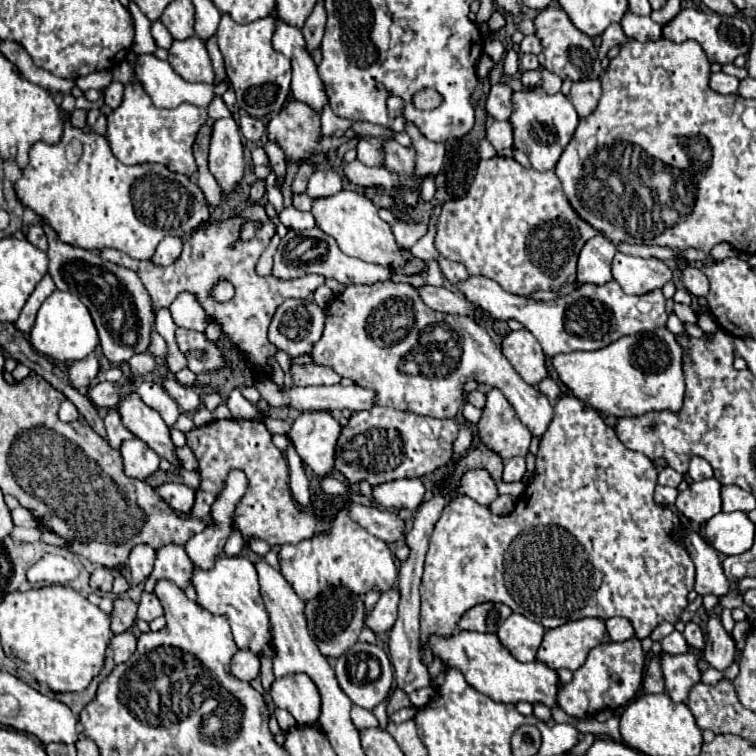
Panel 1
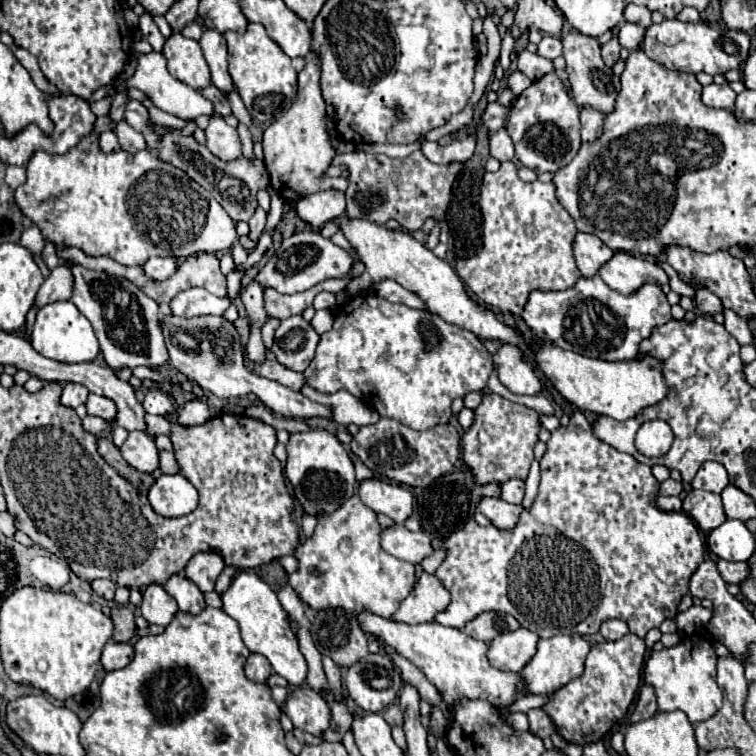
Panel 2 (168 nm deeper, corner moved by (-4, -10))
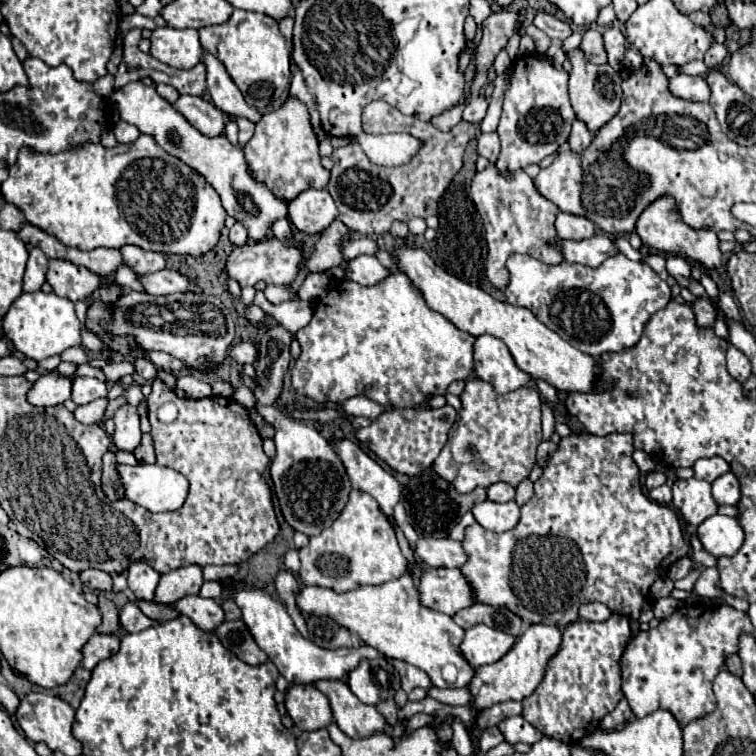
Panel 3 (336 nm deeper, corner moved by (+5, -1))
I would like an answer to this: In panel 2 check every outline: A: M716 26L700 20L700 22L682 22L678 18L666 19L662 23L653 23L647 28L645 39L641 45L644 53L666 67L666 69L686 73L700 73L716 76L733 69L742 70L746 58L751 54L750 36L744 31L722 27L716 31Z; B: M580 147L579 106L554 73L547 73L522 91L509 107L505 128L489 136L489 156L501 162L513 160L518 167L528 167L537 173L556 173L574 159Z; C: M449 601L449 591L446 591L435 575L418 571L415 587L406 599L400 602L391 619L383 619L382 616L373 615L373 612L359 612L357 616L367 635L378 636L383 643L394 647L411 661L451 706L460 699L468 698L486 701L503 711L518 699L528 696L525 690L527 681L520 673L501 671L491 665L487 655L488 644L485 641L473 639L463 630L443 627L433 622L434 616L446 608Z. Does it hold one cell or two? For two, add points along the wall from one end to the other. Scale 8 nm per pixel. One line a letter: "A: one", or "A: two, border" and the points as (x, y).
A: one
B: two, border (505, 128), (513, 143), (513, 159)
C: two, border (390, 619), (407, 624), (432, 622)

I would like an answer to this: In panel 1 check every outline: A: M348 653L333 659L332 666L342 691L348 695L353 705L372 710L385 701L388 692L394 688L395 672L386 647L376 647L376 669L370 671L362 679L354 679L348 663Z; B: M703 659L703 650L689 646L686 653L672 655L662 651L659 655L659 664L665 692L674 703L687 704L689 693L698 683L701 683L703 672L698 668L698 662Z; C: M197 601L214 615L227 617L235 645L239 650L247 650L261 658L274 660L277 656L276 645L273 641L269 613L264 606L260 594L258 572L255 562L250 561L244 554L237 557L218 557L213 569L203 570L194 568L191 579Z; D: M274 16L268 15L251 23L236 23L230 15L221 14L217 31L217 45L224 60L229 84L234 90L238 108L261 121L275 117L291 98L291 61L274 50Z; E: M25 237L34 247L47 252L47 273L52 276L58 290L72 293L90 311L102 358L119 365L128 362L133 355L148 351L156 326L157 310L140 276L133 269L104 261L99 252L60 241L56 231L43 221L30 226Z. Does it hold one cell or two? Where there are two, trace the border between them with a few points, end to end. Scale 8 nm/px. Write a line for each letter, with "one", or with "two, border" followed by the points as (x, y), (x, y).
A: one
B: one
C: one
D: one
E: two, border (41, 222), (40, 224), (48, 244), (47, 251)

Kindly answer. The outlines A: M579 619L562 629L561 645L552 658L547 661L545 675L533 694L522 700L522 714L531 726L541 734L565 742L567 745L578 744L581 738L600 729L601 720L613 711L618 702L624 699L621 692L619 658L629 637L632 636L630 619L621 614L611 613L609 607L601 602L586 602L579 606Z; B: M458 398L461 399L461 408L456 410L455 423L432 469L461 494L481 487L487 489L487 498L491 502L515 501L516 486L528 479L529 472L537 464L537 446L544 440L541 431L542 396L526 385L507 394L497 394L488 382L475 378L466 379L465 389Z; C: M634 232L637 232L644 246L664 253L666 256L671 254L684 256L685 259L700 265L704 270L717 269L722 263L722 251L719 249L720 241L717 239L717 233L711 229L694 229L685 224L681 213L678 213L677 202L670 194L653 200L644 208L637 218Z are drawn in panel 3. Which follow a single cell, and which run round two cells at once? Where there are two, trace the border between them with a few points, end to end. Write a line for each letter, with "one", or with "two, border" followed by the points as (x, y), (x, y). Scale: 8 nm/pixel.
A: two, border (612, 613), (607, 619), (602, 621), (579, 619)
B: two, border (515, 487), (504, 481), (496, 481), (485, 488)
C: one

